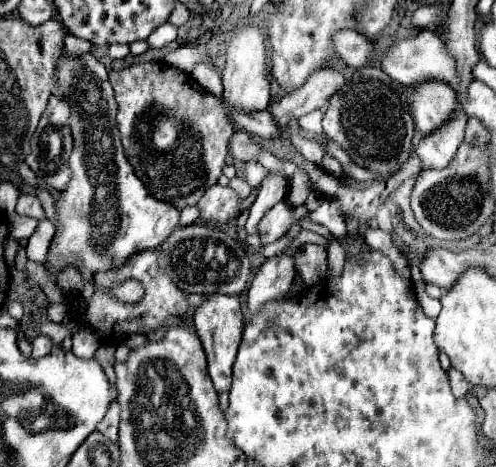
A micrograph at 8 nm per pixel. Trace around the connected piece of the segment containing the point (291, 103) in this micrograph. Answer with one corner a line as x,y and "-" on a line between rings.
328,67
312,73
304,87
284,95
280,101
272,103
268,109
286,127
290,121
298,121
300,117
316,111
326,109
330,97
346,83
346,71
338,67

